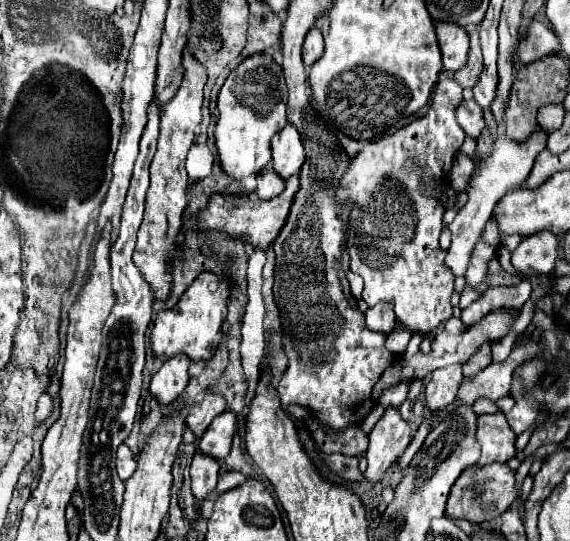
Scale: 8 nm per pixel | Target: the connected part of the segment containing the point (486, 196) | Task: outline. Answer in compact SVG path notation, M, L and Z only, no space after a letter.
M537 127L537 131L533 131L533 135L529 135L521 143L509 141L505 135L497 137L497 141L493 145L493 151L485 157L485 163L481 163L471 177L471 183L469 183L469 189L467 189L467 203L461 207L461 211L457 213L453 223L449 225L449 231L453 233L453 243L447 251L445 261L451 267L453 275L465 275L471 251L473 251L487 219L491 217L491 211L493 211L495 203L501 201L501 197L505 193L509 193L517 185L521 185L529 177L533 161L545 149L545 143L547 143L547 131L541 129L541 127Z

